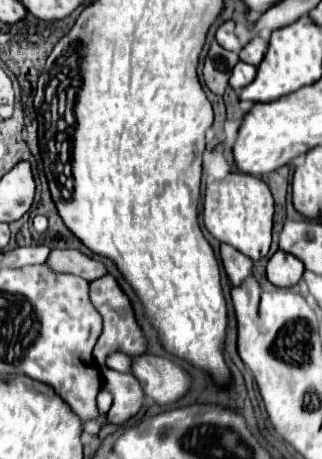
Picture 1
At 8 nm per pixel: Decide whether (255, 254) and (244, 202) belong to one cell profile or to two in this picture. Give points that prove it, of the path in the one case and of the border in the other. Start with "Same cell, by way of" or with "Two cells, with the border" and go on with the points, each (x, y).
Same cell, by way of (251, 216)

